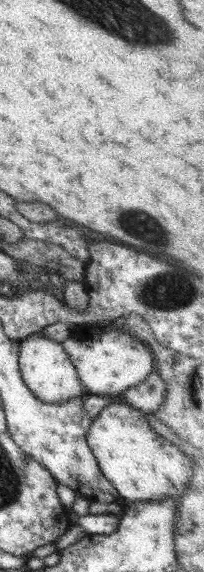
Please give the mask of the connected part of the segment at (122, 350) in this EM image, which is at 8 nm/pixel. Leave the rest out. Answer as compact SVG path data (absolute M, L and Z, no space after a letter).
M109 328L96 332L80 340L80 337L68 337L61 341L64 350L74 363L78 378L86 387L88 395L110 396L118 398L123 392L139 385L155 371L156 362L152 350L144 342L130 334Z

